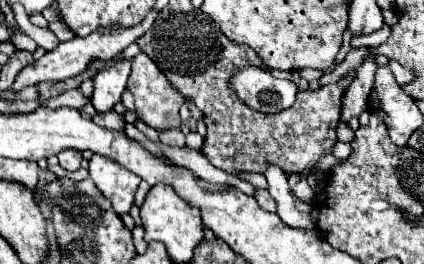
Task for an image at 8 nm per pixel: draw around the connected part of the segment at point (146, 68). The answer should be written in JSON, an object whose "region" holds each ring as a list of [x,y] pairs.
{"region":[[[138,54],[132,60],[132,72],[128,78],[128,90],[134,94],[136,100],[136,114],[142,122],[146,122],[148,126],[156,128],[156,130],[166,130],[166,128],[174,128],[180,126],[180,106],[184,104],[184,96],[180,96],[180,92],[176,92],[176,88],[172,88],[172,84],[168,84],[166,76],[158,70],[158,66],[146,56],[146,54]]]}

